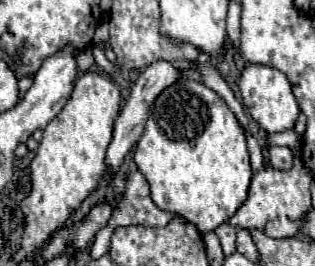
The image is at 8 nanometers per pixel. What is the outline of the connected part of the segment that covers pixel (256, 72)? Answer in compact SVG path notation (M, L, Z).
M247 65L241 75L239 89L241 89L245 109L259 123L261 129L265 129L267 133L279 133L279 131L293 129L299 117L299 107L291 93L291 85L281 71L267 67L267 65Z

